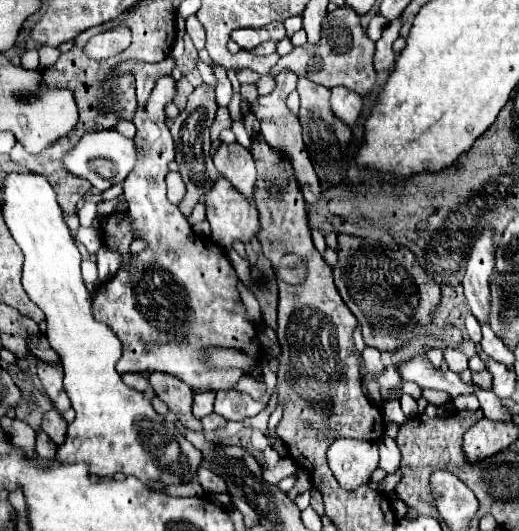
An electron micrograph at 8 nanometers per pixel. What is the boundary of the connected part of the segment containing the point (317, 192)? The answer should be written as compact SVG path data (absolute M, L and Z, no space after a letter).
M284 72L280 76L276 76L276 90L270 94L270 96L260 96L256 102L254 102L254 110L256 110L256 116L262 124L262 138L266 140L266 144L270 148L274 148L276 152L280 152L294 168L294 176L296 176L296 182L302 190L302 196L308 204L318 204L320 198L322 198L322 188L320 188L320 182L316 178L316 172L312 168L312 162L310 162L310 156L306 152L306 146L304 146L304 138L302 138L302 126L300 126L300 120L286 108L286 96L296 90L296 80L298 76L292 74L292 72Z

